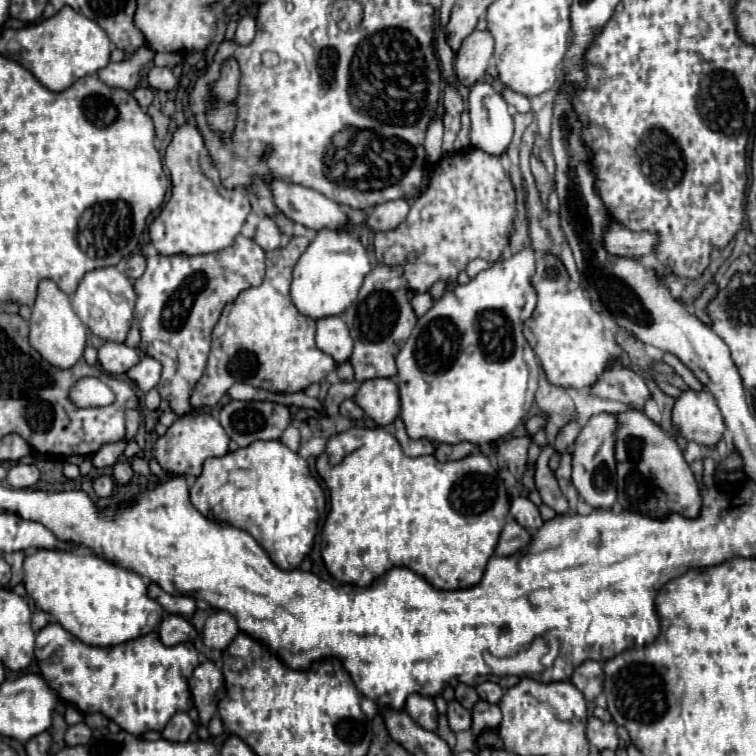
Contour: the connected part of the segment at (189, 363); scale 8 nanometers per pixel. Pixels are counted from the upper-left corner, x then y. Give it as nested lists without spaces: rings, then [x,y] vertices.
[[[237,235],[231,247],[211,255],[153,255],[147,259],[145,273],[133,283],[137,293],[135,323],[141,331],[139,347],[163,365],[157,389],[161,399],[167,399],[179,417],[195,415],[189,397],[203,375],[211,347],[211,333],[223,307],[233,303],[241,291],[259,287],[263,275],[265,251],[253,239],[243,235]]]

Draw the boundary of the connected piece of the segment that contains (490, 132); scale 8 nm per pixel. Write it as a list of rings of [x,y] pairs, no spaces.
[[[477,83],[469,95],[471,145],[491,157],[501,157],[513,139],[513,117],[503,97],[489,85]]]

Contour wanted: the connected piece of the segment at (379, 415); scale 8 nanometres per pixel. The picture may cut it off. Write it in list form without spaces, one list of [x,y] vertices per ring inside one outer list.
[[[371,379],[361,383],[353,401],[379,427],[391,423],[399,415],[399,393],[395,379]]]

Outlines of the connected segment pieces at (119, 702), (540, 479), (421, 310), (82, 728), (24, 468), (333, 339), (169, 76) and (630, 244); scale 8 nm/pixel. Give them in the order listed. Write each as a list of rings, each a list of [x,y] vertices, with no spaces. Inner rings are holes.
[[[47,623],[37,633],[35,657],[47,685],[63,699],[73,705],[81,713],[103,713],[111,721],[115,721],[123,731],[133,735],[143,735],[145,731],[163,731],[167,721],[181,711],[189,711],[193,707],[189,677],[193,669],[199,665],[199,653],[193,643],[179,643],[175,647],[165,647],[159,635],[153,631],[139,639],[111,645],[111,647],[93,647],[75,639],[69,631],[65,631],[59,623]]]
[[[545,445],[541,449],[541,455],[535,463],[535,485],[537,485],[537,491],[543,499],[543,503],[547,507],[551,507],[557,515],[565,515],[569,513],[569,505],[567,505],[567,499],[565,495],[561,493],[559,485],[557,485],[557,479],[555,475],[551,473],[551,469],[547,467],[549,463],[549,457],[555,453],[555,449],[551,445]]]
[[[415,293],[411,299],[411,305],[413,305],[413,311],[417,317],[423,317],[431,309],[433,303],[435,303],[435,299],[429,293]]]
[[[77,723],[77,725],[71,725],[65,733],[65,743],[67,745],[83,745],[91,739],[91,729],[85,725],[85,723]]]
[[[15,463],[11,469],[9,469],[9,475],[7,475],[7,483],[11,487],[19,487],[19,489],[25,489],[25,487],[31,487],[37,483],[39,479],[39,469],[35,465],[25,465],[25,463]]]
[[[339,315],[317,319],[317,335],[315,335],[317,347],[331,355],[337,363],[343,363],[351,357],[353,343],[347,331],[347,325]]]
[[[153,67],[149,71],[149,85],[159,91],[173,91],[177,87],[179,79],[169,67]]]
[[[609,223],[603,231],[601,243],[613,257],[641,257],[653,253],[655,249],[655,235],[649,233],[633,233],[619,223]]]

